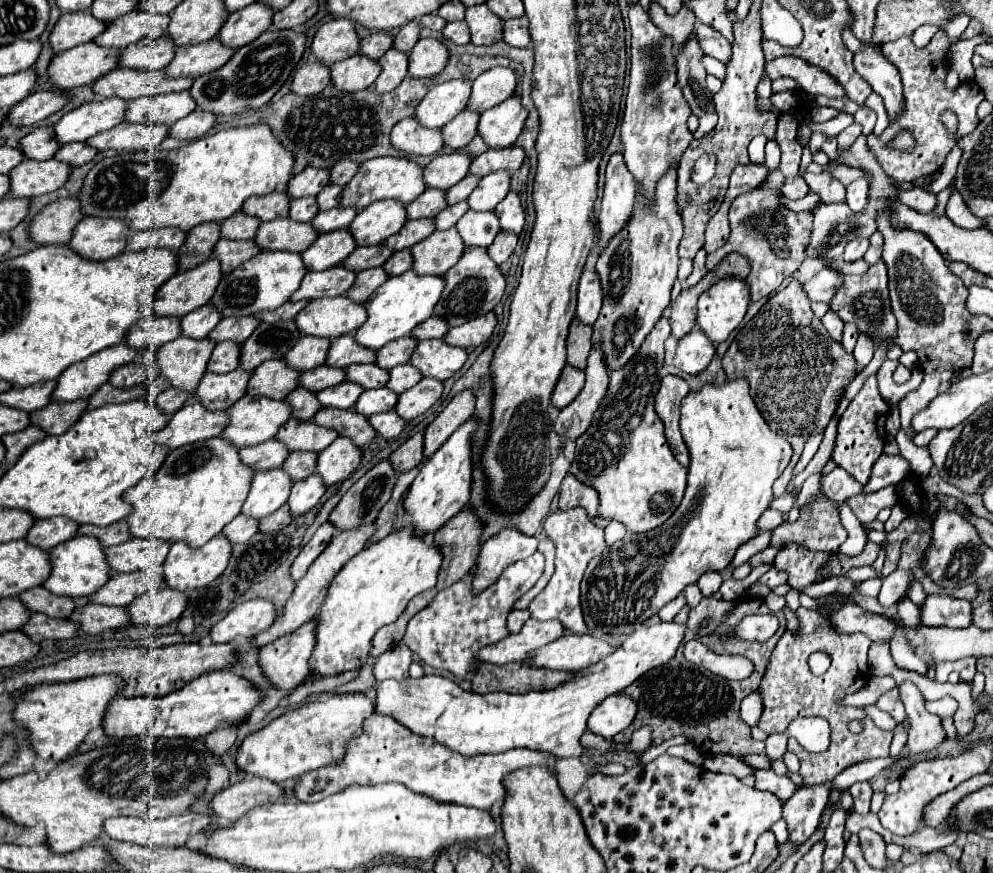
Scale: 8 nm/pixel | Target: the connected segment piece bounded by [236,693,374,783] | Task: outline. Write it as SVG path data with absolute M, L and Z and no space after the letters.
M364 693L332 695L328 701L306 703L294 711L286 711L260 731L250 733L238 747L236 765L246 773L276 783L298 777L312 769L320 769L330 761L344 757L340 753L344 753L346 743L358 737L362 731L362 721L372 713L372 701Z

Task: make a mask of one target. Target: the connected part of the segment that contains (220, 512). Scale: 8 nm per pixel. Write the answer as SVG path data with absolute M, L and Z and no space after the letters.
M222 437L172 449L156 475L144 477L124 493L124 501L132 505L130 533L142 539L186 541L190 547L200 547L220 535L224 525L242 511L252 477L254 469L244 465L236 445L228 445Z

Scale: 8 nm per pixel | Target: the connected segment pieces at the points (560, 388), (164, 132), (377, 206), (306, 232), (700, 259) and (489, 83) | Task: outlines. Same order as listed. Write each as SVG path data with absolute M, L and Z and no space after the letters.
M566 365L560 379L558 379L558 385L552 393L552 407L558 411L564 409L566 405L570 405L578 397L582 387L584 387L584 371L572 369L570 365Z
M120 123L110 131L102 131L88 139L98 151L152 151L168 137L170 125L142 125L142 123Z
M376 201L362 209L350 225L356 245L380 245L398 233L408 221L406 205L400 201Z
M290 217L266 221L260 225L254 241L268 251L294 251L300 253L316 241L318 231L312 223L298 223Z
M700 249L700 251L696 253L696 257L693 259L692 275L684 281L684 285L686 285L686 287L696 285L696 283L706 275L706 273L708 273L708 269L706 269L706 251Z
M492 67L482 73L472 87L472 95L468 99L468 109L482 113L504 99L508 99L516 89L518 77L510 67Z

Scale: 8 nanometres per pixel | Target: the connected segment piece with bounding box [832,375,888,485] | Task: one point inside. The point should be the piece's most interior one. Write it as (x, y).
(861, 432)

